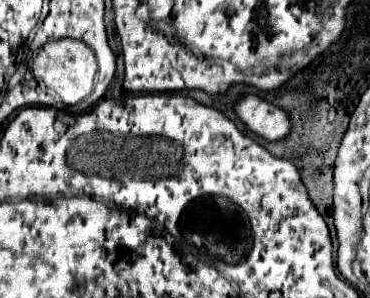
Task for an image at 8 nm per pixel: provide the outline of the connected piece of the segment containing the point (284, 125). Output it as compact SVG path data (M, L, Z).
M257 95L241 97L235 105L235 113L253 133L265 141L281 141L291 133L289 113Z

